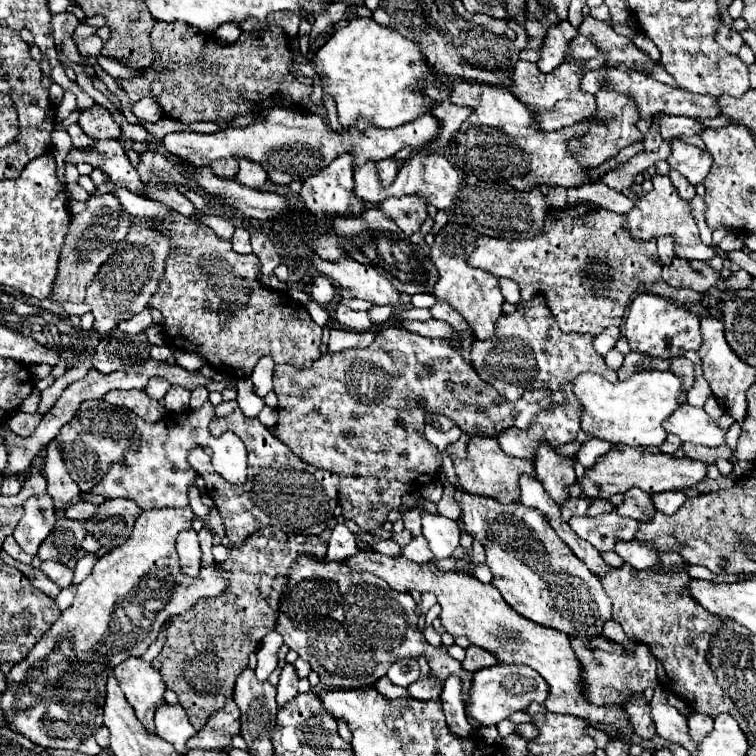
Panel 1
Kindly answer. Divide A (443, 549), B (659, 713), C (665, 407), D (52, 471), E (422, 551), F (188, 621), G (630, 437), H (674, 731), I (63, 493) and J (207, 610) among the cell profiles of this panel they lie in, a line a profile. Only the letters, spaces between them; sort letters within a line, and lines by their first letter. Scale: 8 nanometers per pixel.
A
B H
C G
D I
E
F J

